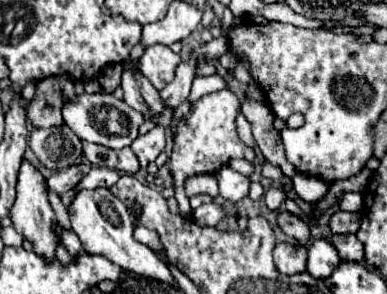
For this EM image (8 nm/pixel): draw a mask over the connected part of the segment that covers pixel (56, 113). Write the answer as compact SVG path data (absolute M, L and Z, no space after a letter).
M67 75L49 77L37 83L35 97L29 103L27 117L33 127L51 127L63 125L63 105L73 101L77 95L85 93L79 81L73 81Z

